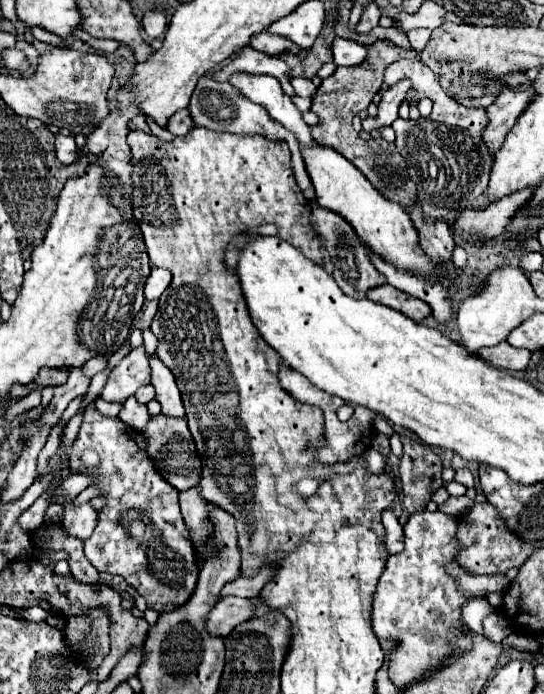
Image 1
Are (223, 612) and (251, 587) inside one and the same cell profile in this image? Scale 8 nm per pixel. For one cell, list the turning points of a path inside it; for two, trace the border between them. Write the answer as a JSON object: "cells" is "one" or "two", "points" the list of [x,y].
{"cells":"two","points":[[217,602],[220,602],[223,598],[229,596],[236,596],[242,599],[256,599]]}

